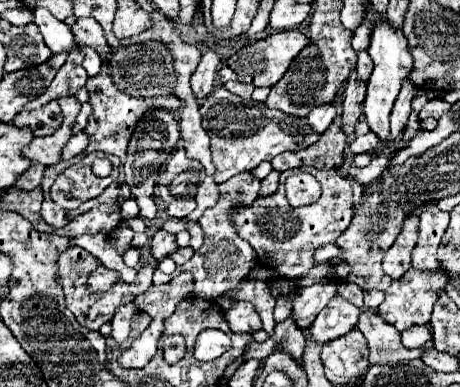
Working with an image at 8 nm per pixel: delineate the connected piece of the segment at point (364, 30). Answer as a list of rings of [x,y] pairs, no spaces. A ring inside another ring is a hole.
[[[368,21],[362,23],[356,31],[354,31],[354,37],[352,37],[352,47],[356,51],[360,49],[368,49],[368,39],[370,39],[370,27],[368,27]]]

